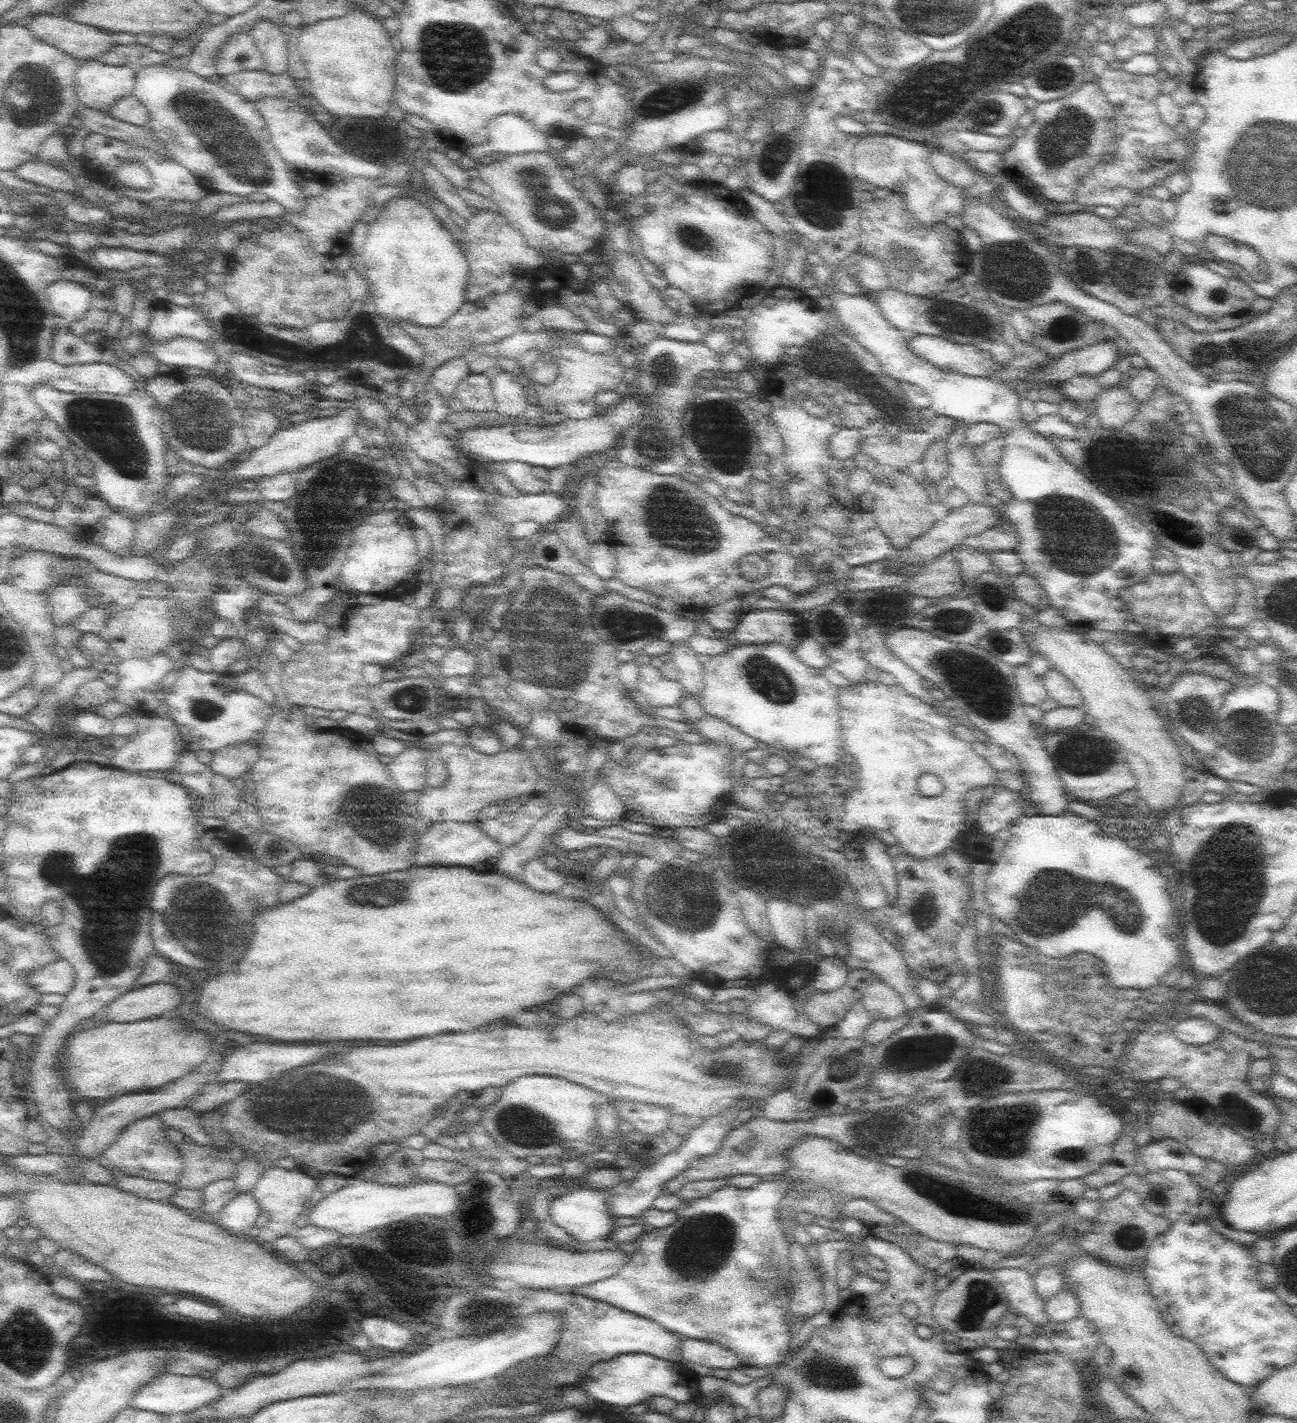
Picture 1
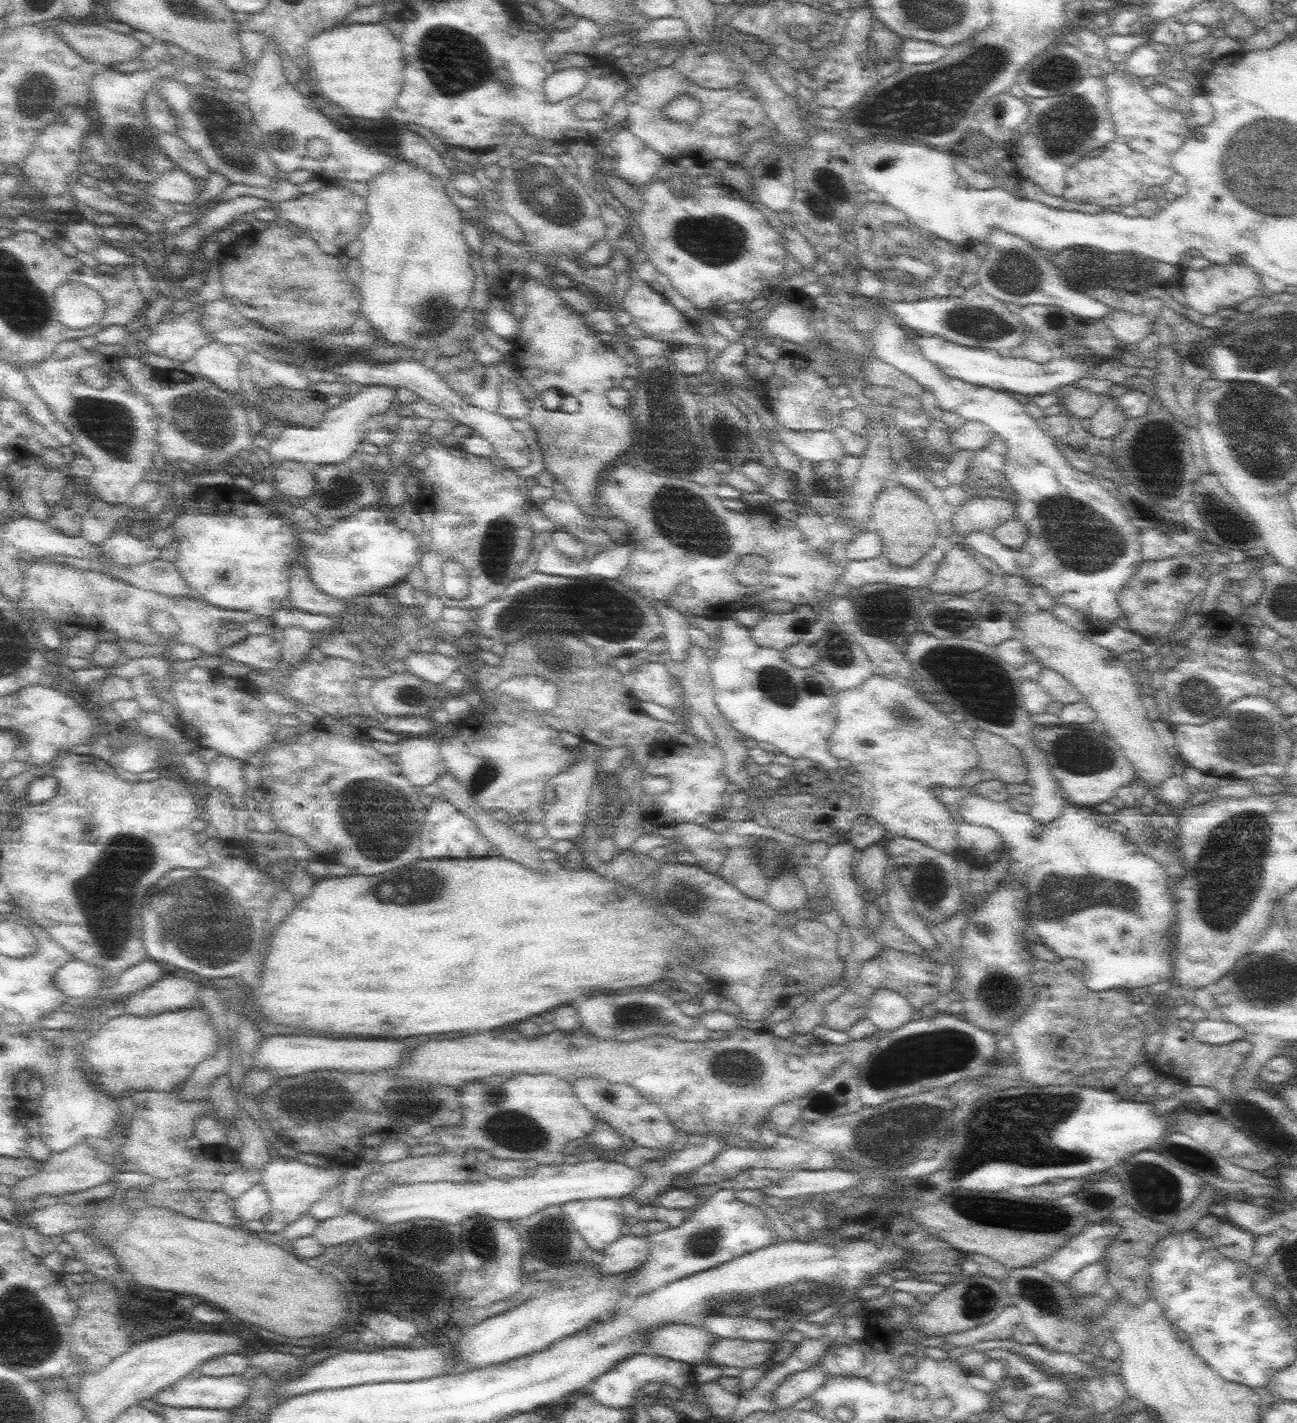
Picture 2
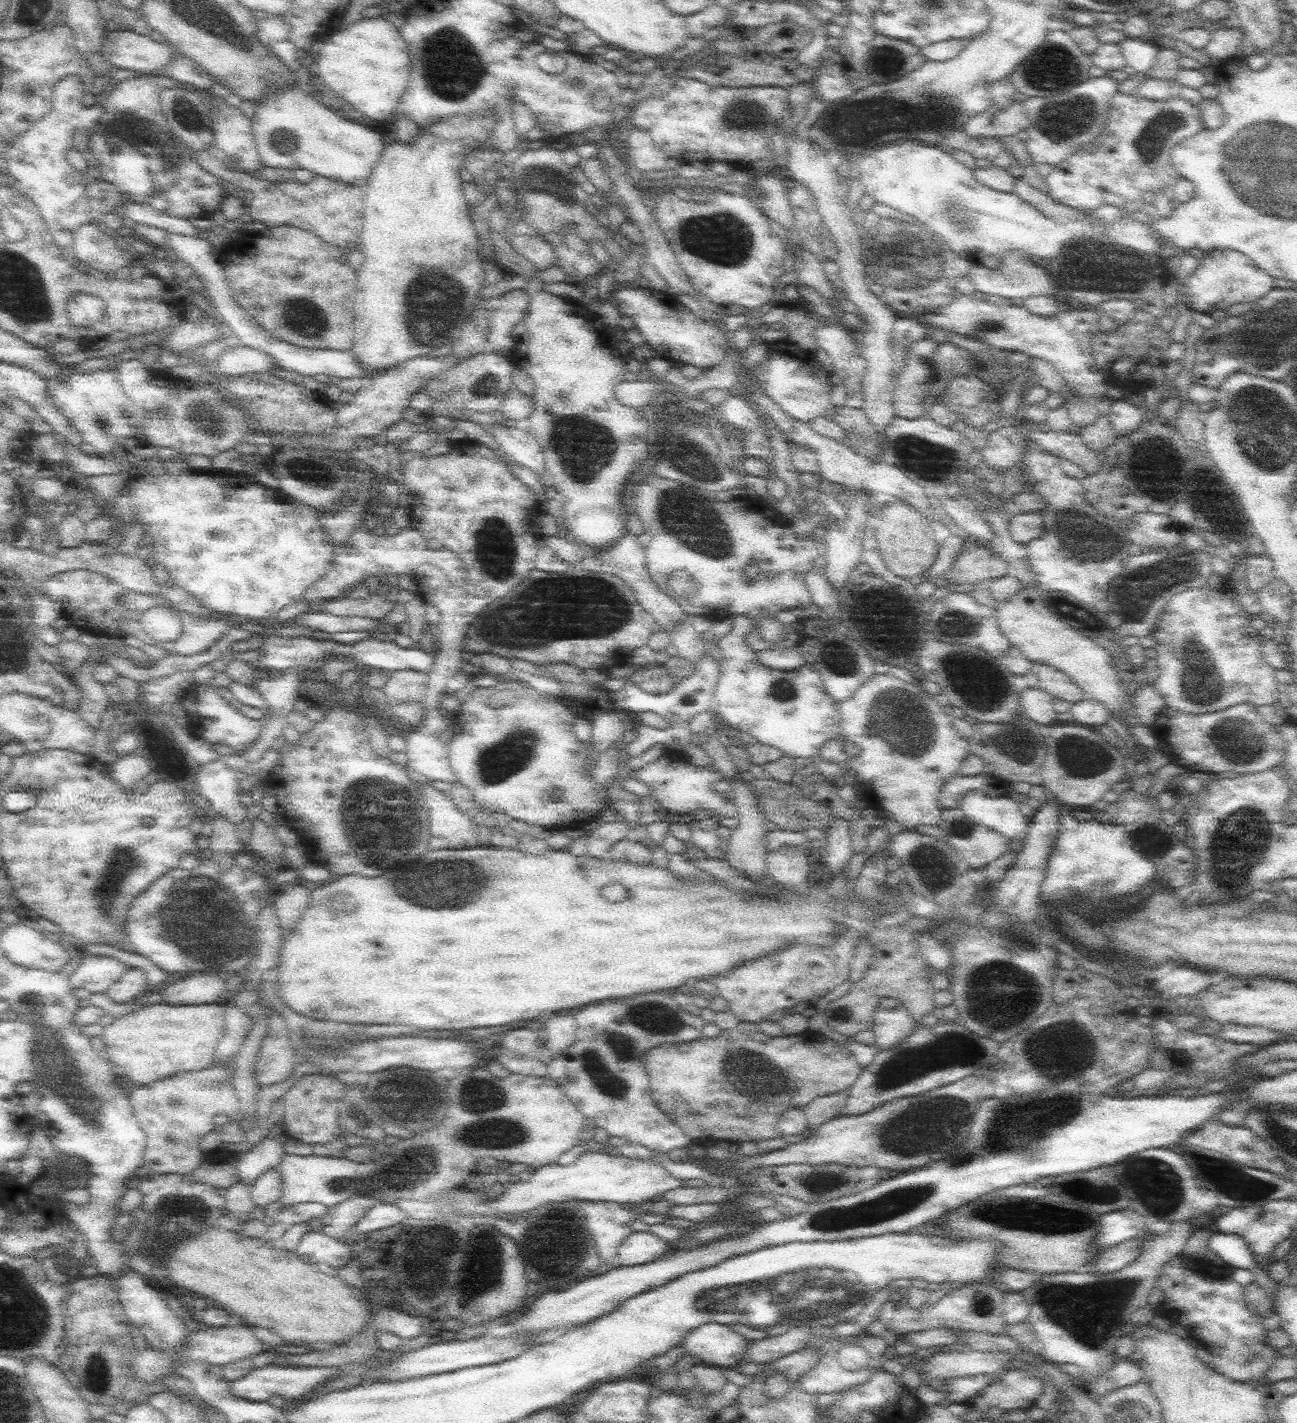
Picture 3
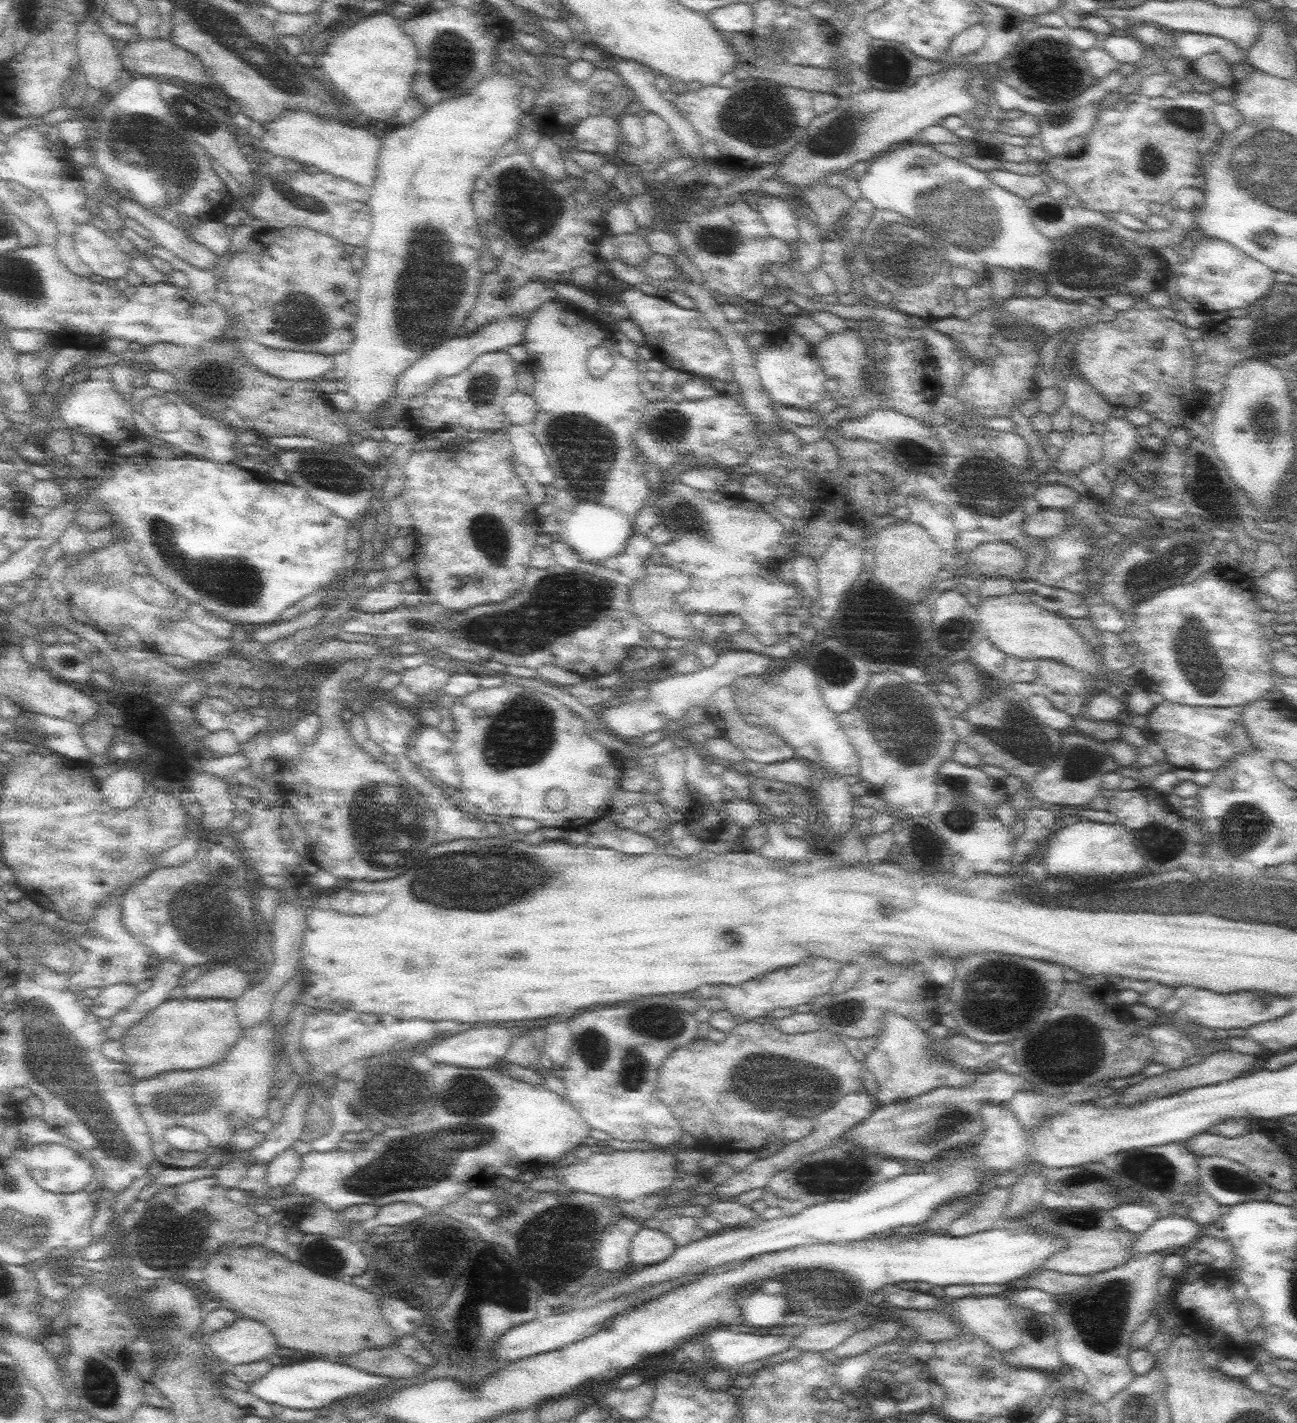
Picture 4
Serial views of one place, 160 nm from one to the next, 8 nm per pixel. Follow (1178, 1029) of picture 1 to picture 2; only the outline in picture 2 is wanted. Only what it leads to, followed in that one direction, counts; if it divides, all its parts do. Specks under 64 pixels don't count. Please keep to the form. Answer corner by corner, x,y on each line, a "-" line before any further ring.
1216,1014
1193,1024
1190,1032
1196,1040
1200,1040
1204,1044
1212,1044
1212,1046
1230,1044
1245,1038
1244,1029
1232,1022
1223,1020

